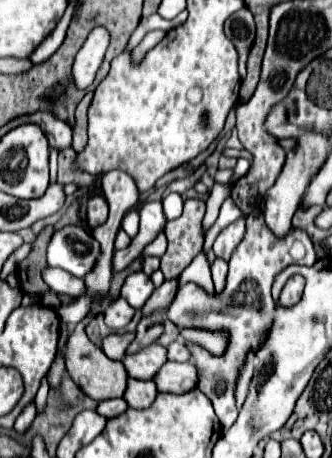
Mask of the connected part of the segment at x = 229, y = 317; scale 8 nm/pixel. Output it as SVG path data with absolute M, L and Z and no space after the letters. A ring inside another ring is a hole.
M255 208L247 216L247 230L245 236L231 256L228 262L227 280L225 288L221 294L207 294L201 286L195 282L187 282L179 288L173 304L167 310L167 318L179 328L201 328L209 332L221 332L227 330L229 342L227 348L221 356L213 356L205 348L201 348L201 354L191 354L189 362L197 366L199 374L199 390L213 402L215 414L221 422L221 426L227 430L235 418L237 418L237 408L235 408L235 384L241 372L241 366L245 364L245 358L249 352L257 352L261 348L261 342L265 342L265 334L269 332L269 326L273 324L273 314L277 306L295 306L301 300L301 284L291 284L283 290L281 302L275 302L271 298L271 284L275 274L279 274L285 266L289 264L303 264L303 266L313 266L315 264L315 250L311 238L305 234L305 230L295 230L285 238L277 238L269 226L265 226L263 212ZM295 250L301 250L297 256ZM251 292L251 298L249 298Z

